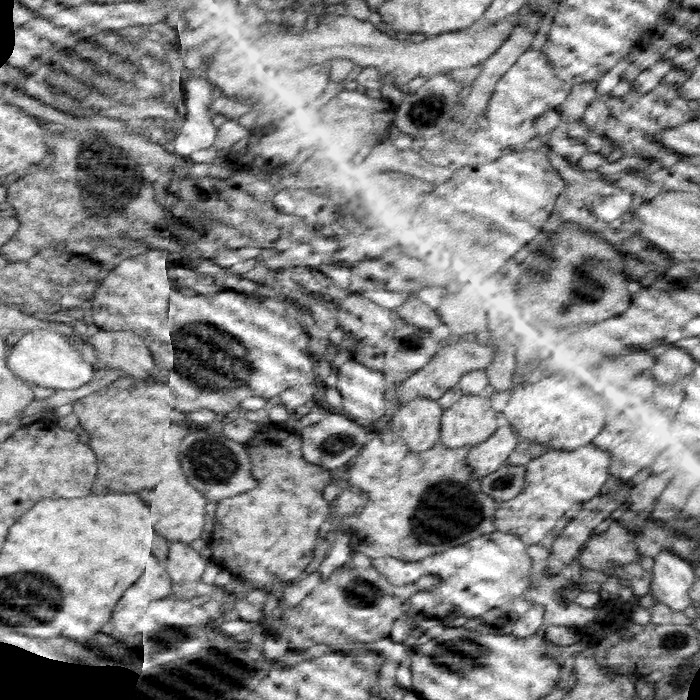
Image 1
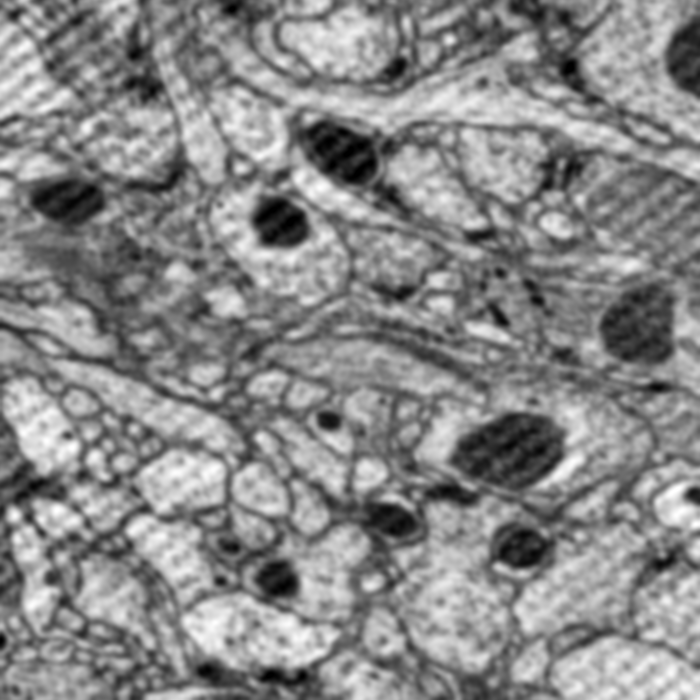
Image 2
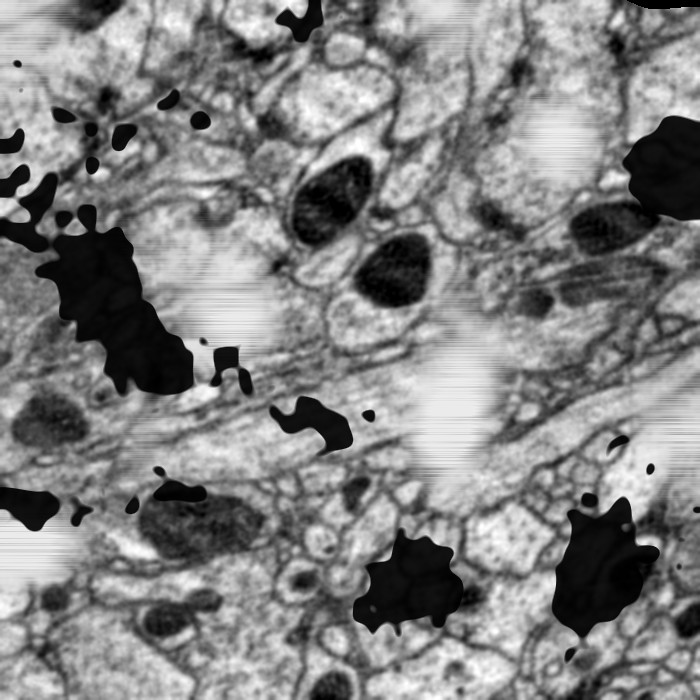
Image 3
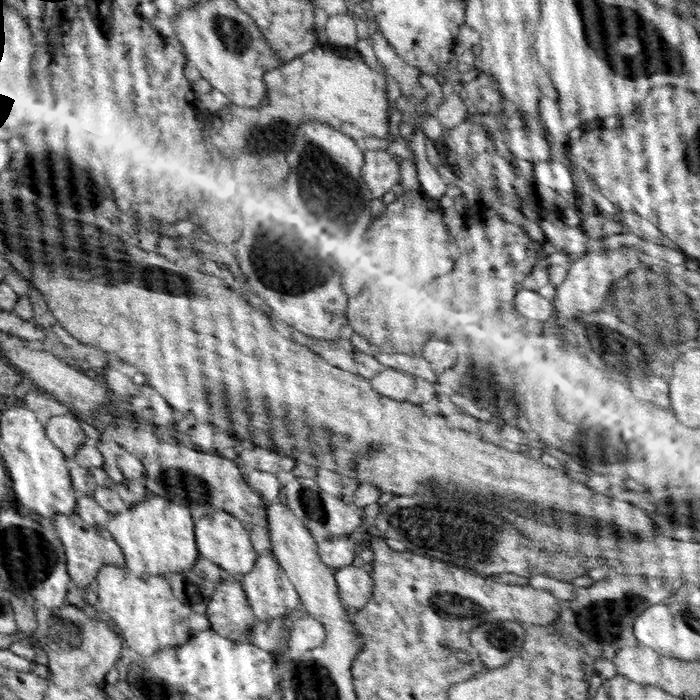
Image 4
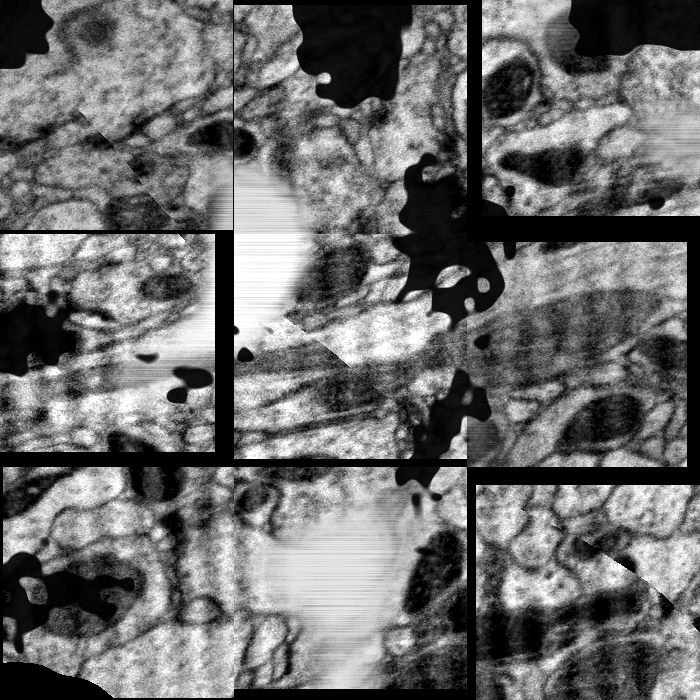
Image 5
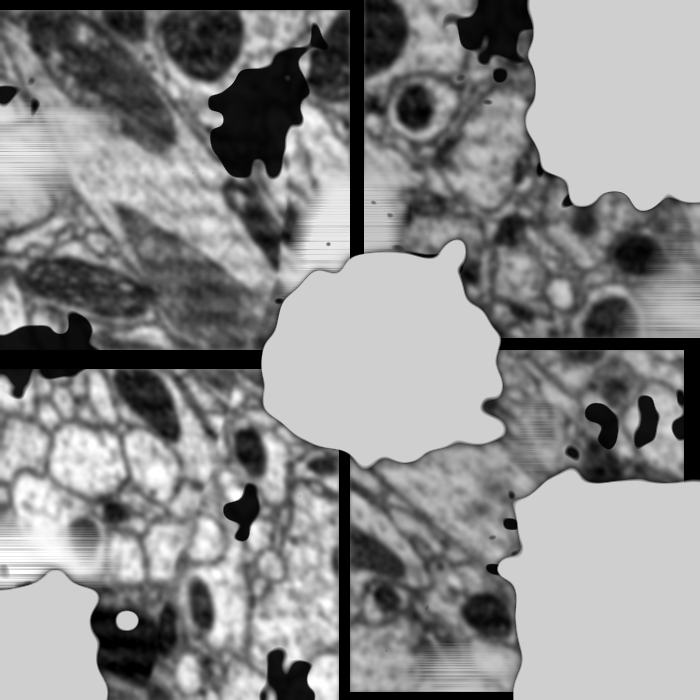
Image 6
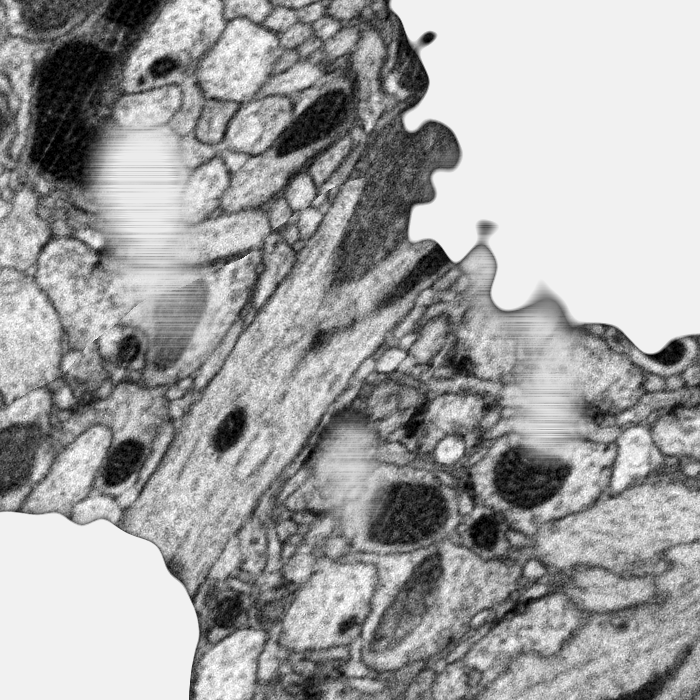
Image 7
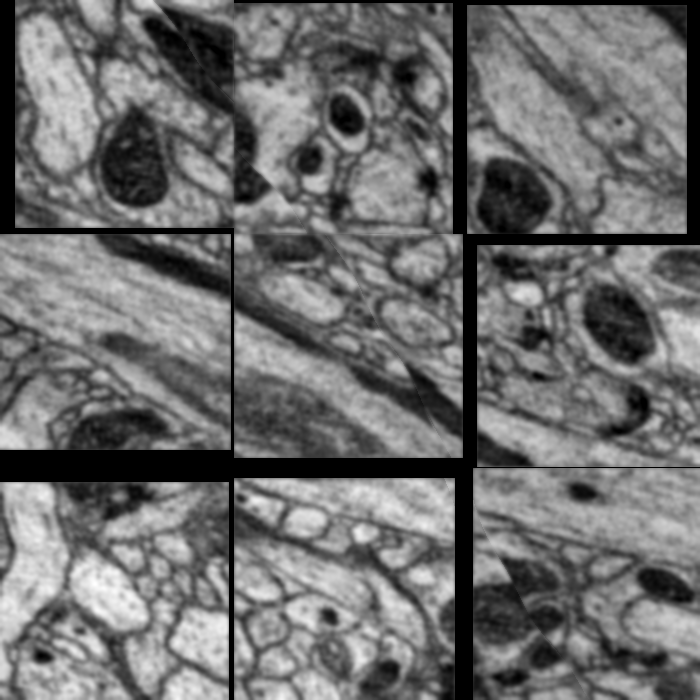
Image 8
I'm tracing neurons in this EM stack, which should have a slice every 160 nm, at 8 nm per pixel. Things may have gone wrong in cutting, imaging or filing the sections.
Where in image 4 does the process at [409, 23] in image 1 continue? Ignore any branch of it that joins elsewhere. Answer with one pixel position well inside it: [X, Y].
[319, 86]

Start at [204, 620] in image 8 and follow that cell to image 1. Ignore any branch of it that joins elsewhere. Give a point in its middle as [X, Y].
[553, 412]

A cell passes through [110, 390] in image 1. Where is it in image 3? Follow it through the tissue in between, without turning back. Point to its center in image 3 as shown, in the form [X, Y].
[106, 664]

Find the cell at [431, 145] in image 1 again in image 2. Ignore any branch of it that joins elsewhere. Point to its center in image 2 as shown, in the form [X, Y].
[256, 126]

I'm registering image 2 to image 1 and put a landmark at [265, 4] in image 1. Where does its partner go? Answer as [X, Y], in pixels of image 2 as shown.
[519, 63]

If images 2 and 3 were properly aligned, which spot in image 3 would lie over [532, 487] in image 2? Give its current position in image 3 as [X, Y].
[160, 553]

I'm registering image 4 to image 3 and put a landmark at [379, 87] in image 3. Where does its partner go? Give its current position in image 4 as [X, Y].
[300, 68]

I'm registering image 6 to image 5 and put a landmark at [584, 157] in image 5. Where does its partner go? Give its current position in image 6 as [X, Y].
[306, 159]

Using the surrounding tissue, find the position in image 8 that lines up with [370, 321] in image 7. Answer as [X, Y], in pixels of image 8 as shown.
[430, 385]

